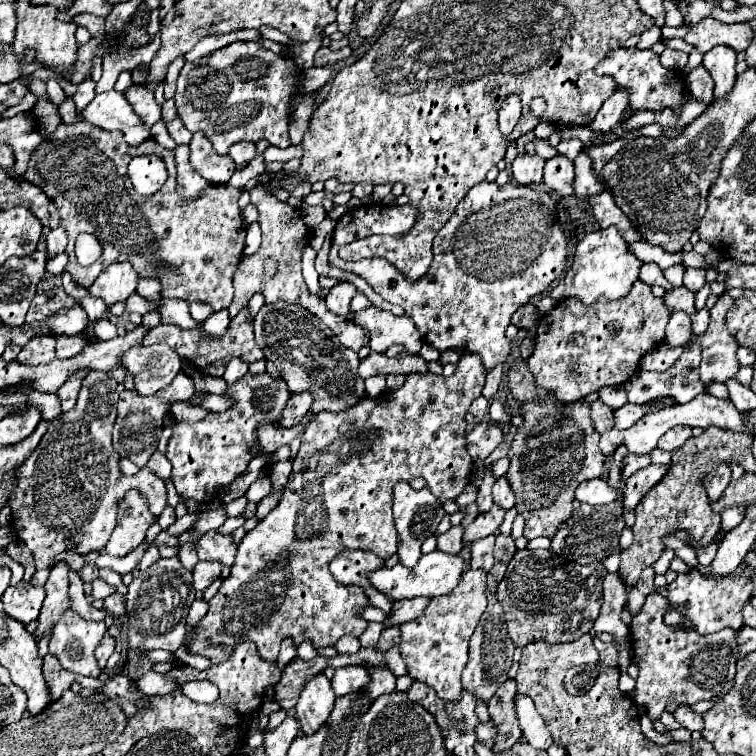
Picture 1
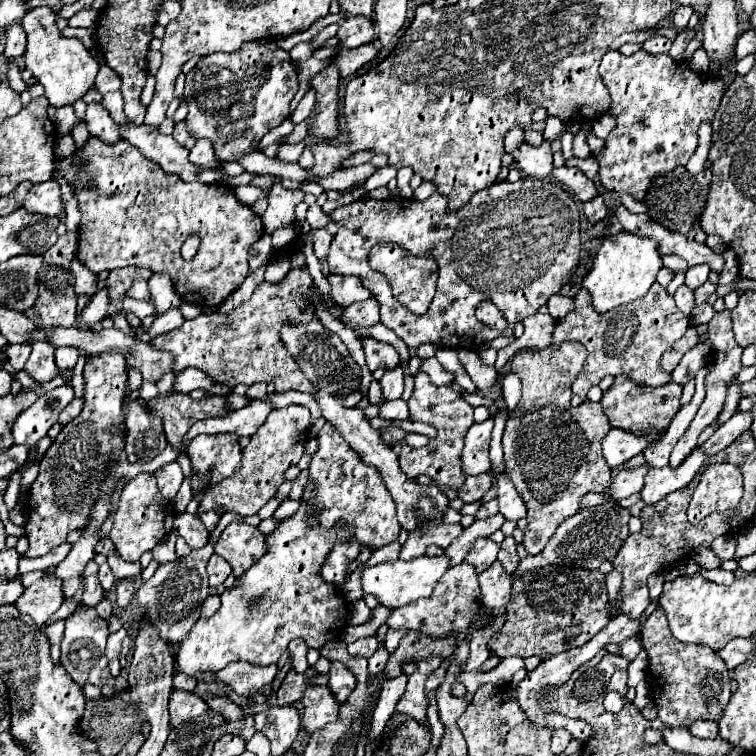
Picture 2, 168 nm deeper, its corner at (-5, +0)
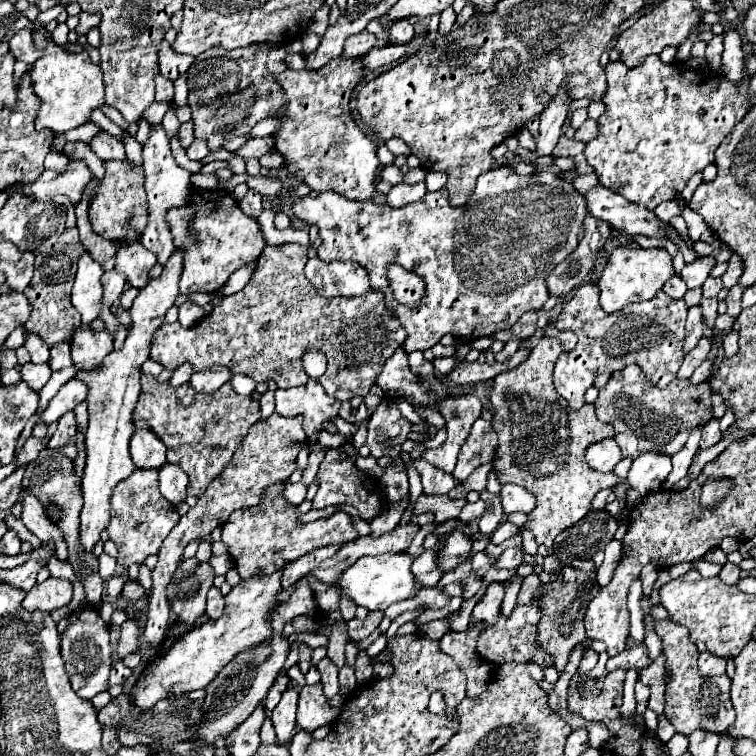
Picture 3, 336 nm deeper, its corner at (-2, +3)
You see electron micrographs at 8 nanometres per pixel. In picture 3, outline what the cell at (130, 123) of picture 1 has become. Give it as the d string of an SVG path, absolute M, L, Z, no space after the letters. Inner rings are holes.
M192 175L192 181L198 189L216 189L218 185L216 175Z

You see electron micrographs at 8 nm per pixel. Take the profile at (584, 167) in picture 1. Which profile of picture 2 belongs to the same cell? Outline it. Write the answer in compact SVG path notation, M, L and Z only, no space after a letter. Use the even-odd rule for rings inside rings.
M597 194L597 196L593 196L593 200L587 200L587 202L583 202L583 212L585 212L585 216L587 216L587 220L589 222L599 222L601 218L605 218L605 214L607 214L607 208L605 208L605 204L603 204L603 196L601 194Z

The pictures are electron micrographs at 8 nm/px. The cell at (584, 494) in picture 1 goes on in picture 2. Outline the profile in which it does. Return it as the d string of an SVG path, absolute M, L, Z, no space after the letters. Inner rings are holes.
M643 466L643 468L633 468L633 470L619 470L617 476L613 476L609 488L603 492L607 494L611 500L619 502L635 492L641 492L643 488L643 476L647 474L649 466Z

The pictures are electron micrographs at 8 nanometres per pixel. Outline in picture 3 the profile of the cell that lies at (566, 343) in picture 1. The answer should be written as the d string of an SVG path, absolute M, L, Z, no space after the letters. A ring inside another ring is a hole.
M596 285L578 287L570 301L564 305L556 327L576 333L578 345L562 353L554 367L554 387L572 409L584 405L584 393L592 387L594 377L608 371L620 371L632 363L640 365L644 373L656 387L666 387L676 379L676 373L684 361L684 321L686 321L686 303L680 299L670 299L664 291L658 291L654 299L632 303L618 313L606 313L598 301L600 293Z

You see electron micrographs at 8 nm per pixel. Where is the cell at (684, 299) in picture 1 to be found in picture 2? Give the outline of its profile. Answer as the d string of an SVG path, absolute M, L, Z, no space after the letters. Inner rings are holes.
M705 282L703 286L699 286L699 288L695 290L695 304L701 306L701 304L703 304L703 302L705 302L713 292L715 292L715 288L717 288L717 286L711 284L711 282Z

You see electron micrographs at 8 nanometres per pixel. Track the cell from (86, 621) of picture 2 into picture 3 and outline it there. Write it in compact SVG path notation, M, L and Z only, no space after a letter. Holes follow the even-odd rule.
M98 611L90 613L84 621L82 617L72 615L70 621L74 621L64 633L62 633L62 659L66 663L66 671L72 681L72 689L76 691L78 697L90 701L94 695L106 689L108 685L108 673L110 673L110 633L108 625L102 621Z

